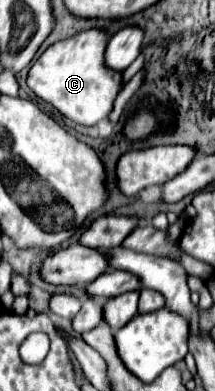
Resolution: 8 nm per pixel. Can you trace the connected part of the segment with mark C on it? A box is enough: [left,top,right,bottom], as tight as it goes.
[29,27,123,125]

